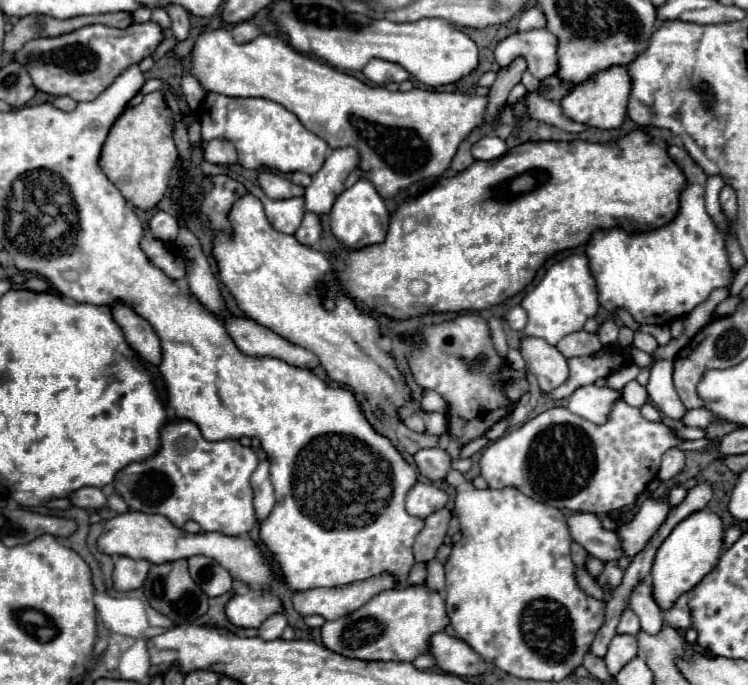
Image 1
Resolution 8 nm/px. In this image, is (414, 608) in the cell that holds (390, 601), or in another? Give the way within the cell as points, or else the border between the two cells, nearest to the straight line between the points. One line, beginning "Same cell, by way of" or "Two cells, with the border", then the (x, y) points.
Same cell, by way of (402, 595)

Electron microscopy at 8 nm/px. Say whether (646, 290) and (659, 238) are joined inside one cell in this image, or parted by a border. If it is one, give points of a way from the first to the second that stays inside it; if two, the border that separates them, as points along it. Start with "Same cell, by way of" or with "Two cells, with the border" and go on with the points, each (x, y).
Same cell, by way of (644, 288)

